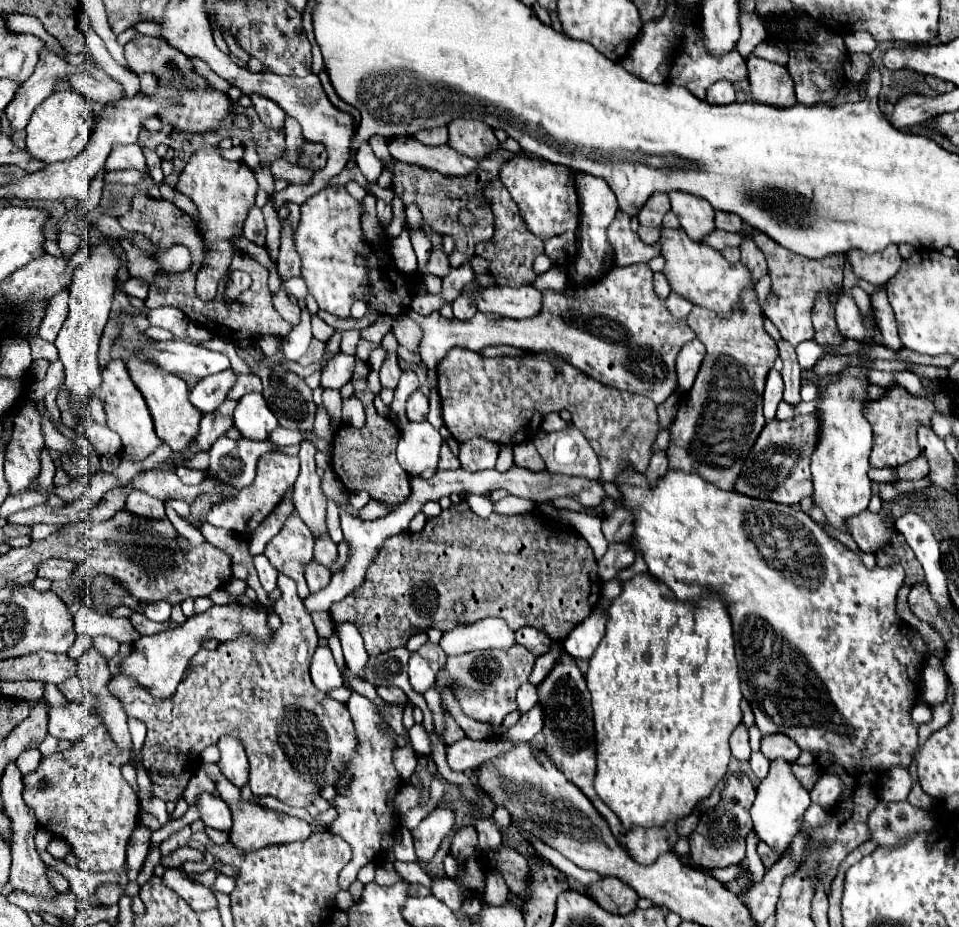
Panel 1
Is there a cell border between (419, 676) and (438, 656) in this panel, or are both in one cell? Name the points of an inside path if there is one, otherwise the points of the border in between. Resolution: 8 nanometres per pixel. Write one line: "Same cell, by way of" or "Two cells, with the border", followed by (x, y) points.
Two cells, with the border (415, 652), (419, 653), (424, 659), (426, 659), (426, 661), (428, 661), (428, 663), (430, 664), (430, 667), (437, 674)

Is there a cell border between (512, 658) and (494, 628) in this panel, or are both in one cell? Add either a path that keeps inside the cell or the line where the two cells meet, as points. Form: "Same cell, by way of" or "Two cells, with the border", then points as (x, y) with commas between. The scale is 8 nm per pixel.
Two cells, with the border (448, 656), (460, 655), (461, 653), (468, 653), (469, 651), (476, 650), (507, 650), (512, 649), (513, 645), (517, 644)

